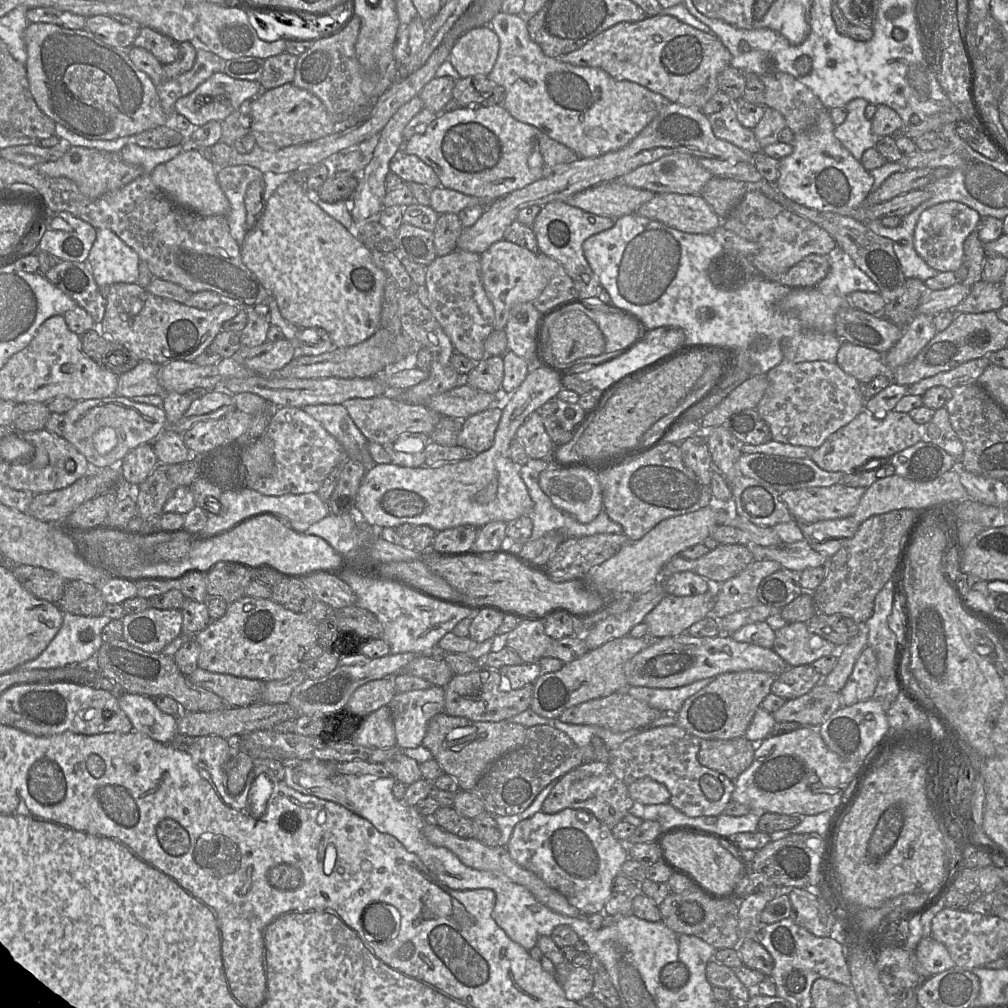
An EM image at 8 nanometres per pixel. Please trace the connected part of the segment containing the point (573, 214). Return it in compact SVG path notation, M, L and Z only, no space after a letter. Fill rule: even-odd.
M554 201L541 208L532 229L537 238L541 254L557 260L573 279L579 292L579 297L598 298L604 304L614 305L609 292L601 284L590 267L583 251L583 243L591 236L611 229L617 219L586 212L567 204L565 201Z

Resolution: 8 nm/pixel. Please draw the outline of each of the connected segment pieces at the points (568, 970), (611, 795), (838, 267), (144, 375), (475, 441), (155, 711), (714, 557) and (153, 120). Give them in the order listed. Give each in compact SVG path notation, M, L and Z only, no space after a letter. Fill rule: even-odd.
M564 962L555 967L555 978L568 1000L578 1002L592 995L594 978L588 967L577 967L571 962Z
M594 760L582 763L558 779L543 802L541 811L555 814L567 808L585 810L612 829L629 814L633 803L628 786L616 777L610 765L607 762Z
M838 246L827 255L830 271L815 287L824 294L847 297L855 291L880 293L876 283Z
M140 361L135 368L119 376L115 396L163 396L164 389L158 381L161 366L149 361Z
M489 408L461 421L457 445L473 453L488 450L494 443L496 430L502 416L502 409Z
M121 693L118 701L132 723L133 731L162 744L168 744L178 734L177 717L160 711L154 699L140 694Z
M726 544L697 559L687 559L678 555L664 566L663 575L691 571L708 582L721 584L738 575L752 562L754 557L747 544Z
M30 23L23 34L27 50L27 61L24 64L27 72L30 92L39 109L56 123L69 131L90 140L115 140L124 136L134 136L149 129L170 125L169 118L162 110L158 97L157 84L143 71L139 70L129 58L125 49L108 45L85 29L69 29L49 23Z

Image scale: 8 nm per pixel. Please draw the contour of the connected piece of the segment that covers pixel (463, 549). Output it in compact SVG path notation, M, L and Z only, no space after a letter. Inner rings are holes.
M462 525L437 531L431 551L451 556L468 553L476 541L478 529L472 525Z

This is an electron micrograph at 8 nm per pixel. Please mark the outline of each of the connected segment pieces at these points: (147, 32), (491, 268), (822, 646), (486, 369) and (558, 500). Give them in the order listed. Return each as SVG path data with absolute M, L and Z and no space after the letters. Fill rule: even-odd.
M148 27L140 28L133 46L148 50L162 65L174 62L179 55L179 43Z
M506 239L492 244L481 254L481 271L484 289L495 310L495 330L505 330L514 304L533 303L548 284L539 255Z
M804 622L786 623L775 631L775 635L773 650L788 667L811 665L817 659L839 650L830 641L812 634Z
M492 356L480 360L467 375L467 384L473 388L495 394L502 389L504 361L502 356Z
M550 465L548 469L541 472L539 485L555 507L571 514L581 523L589 523L594 520L603 508L598 473L592 470L586 468L558 470Z

